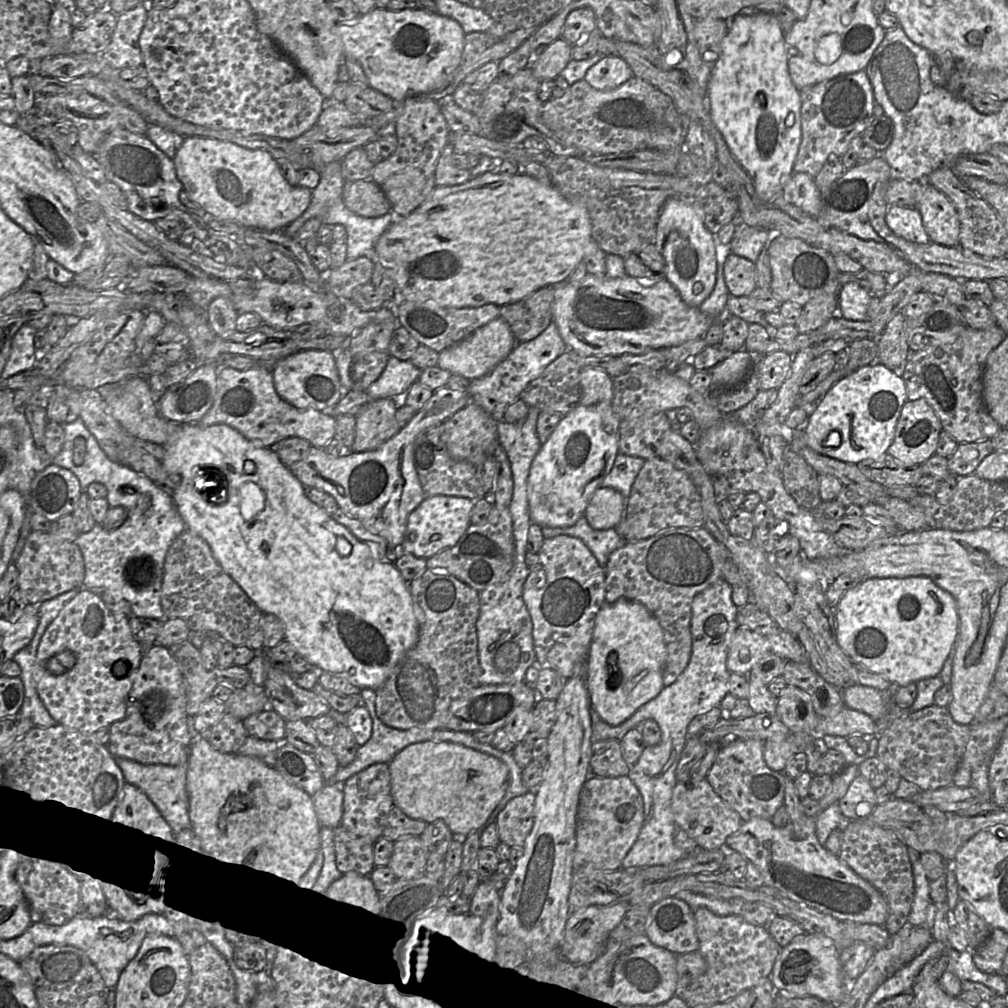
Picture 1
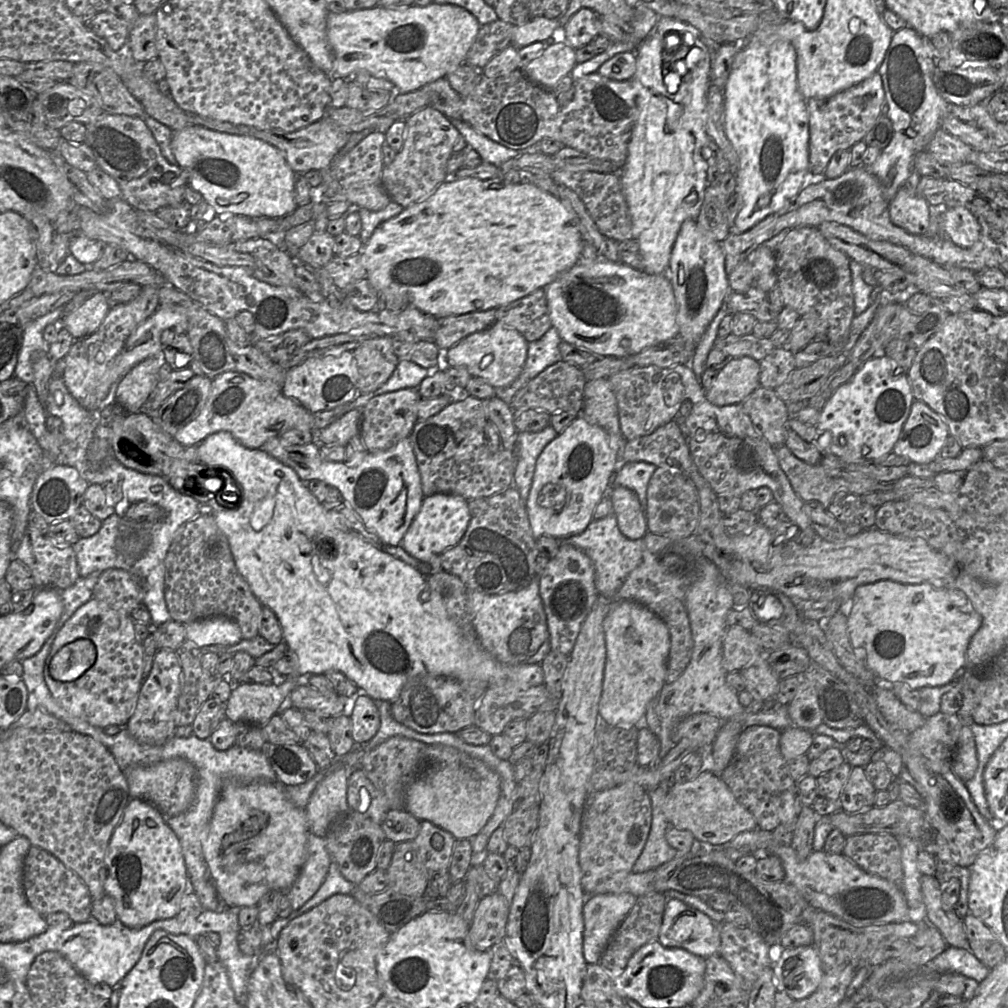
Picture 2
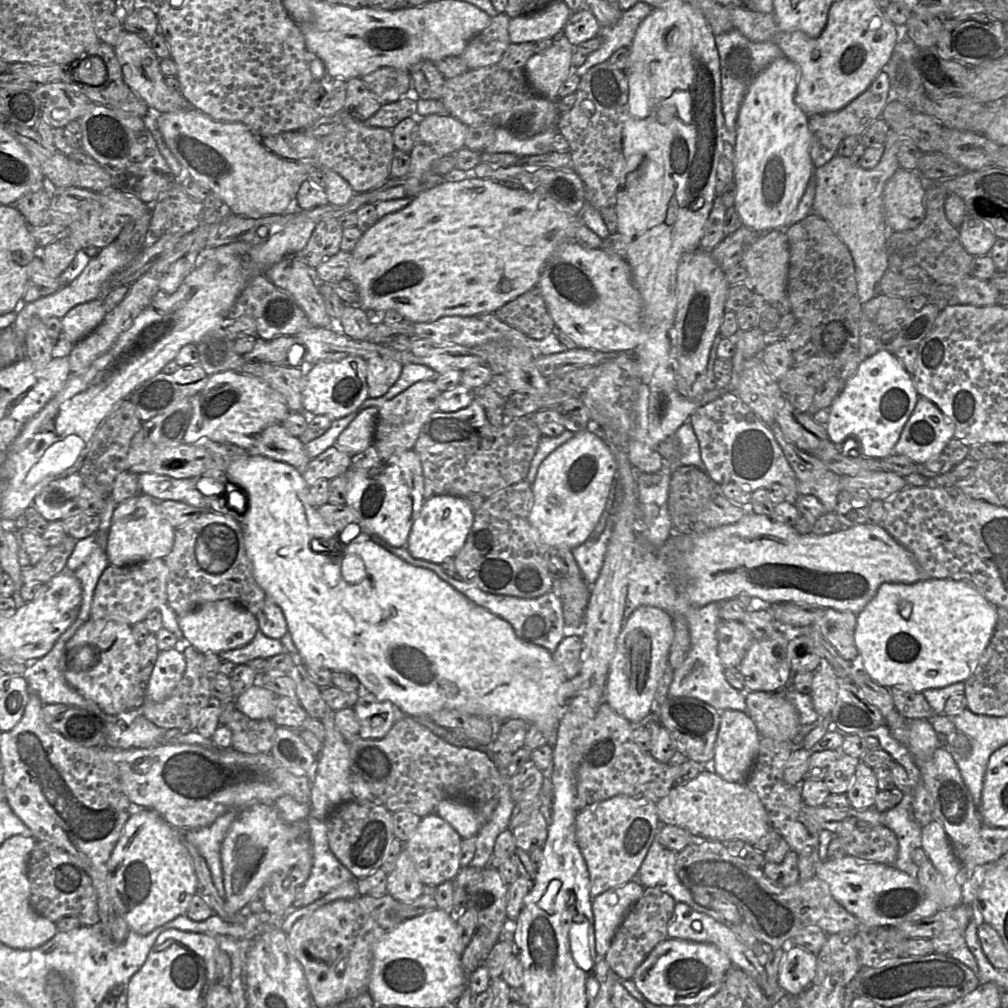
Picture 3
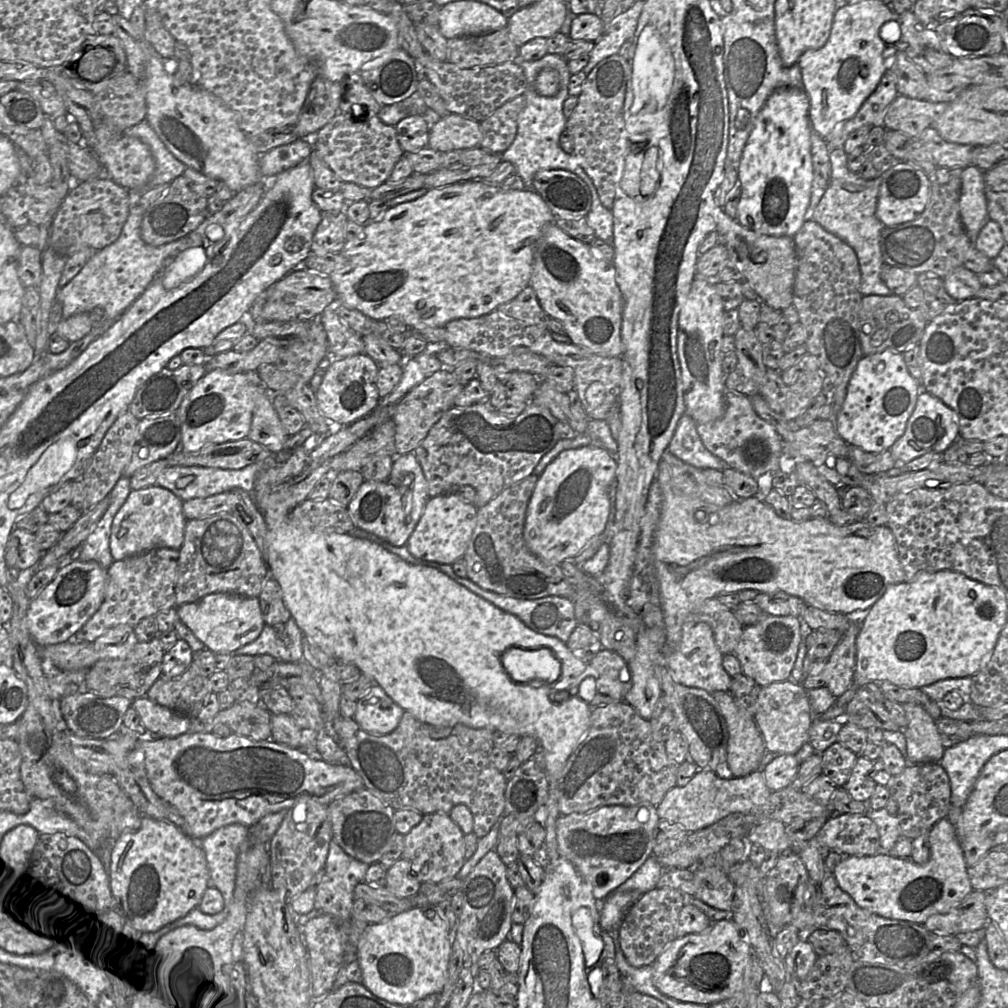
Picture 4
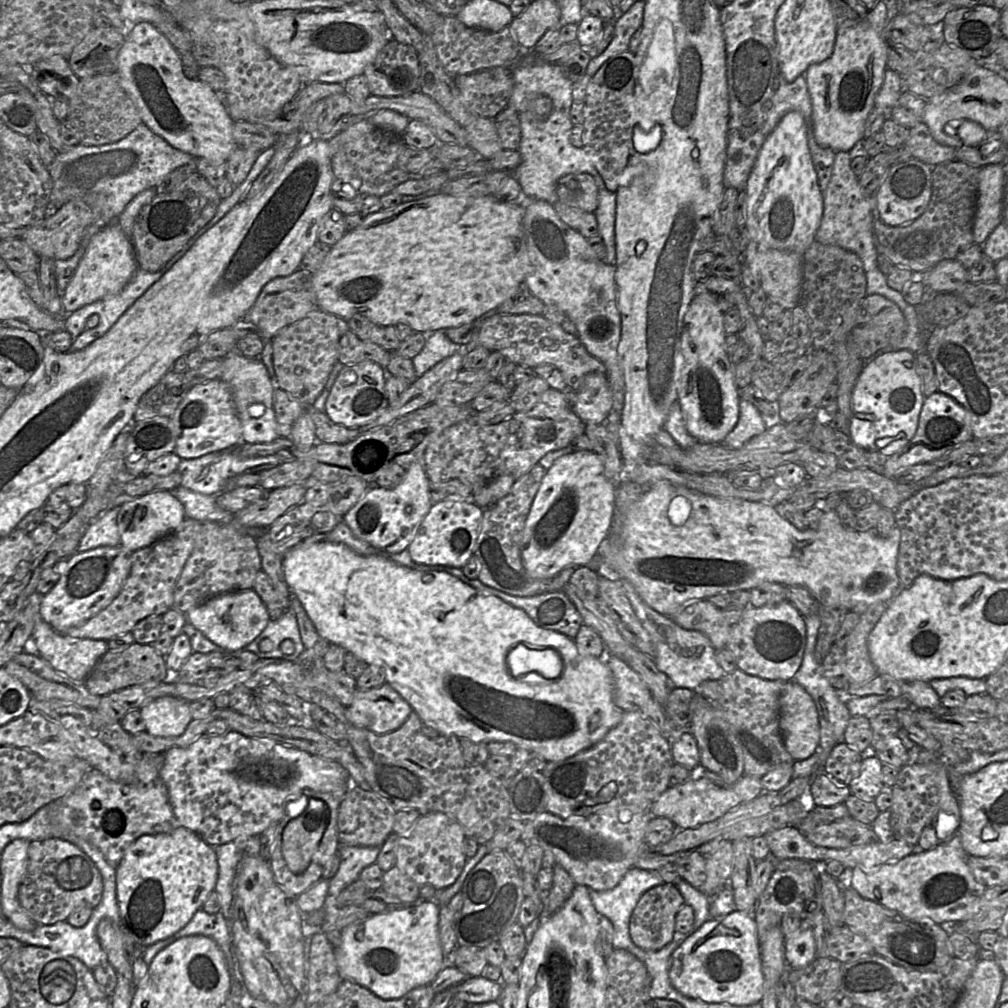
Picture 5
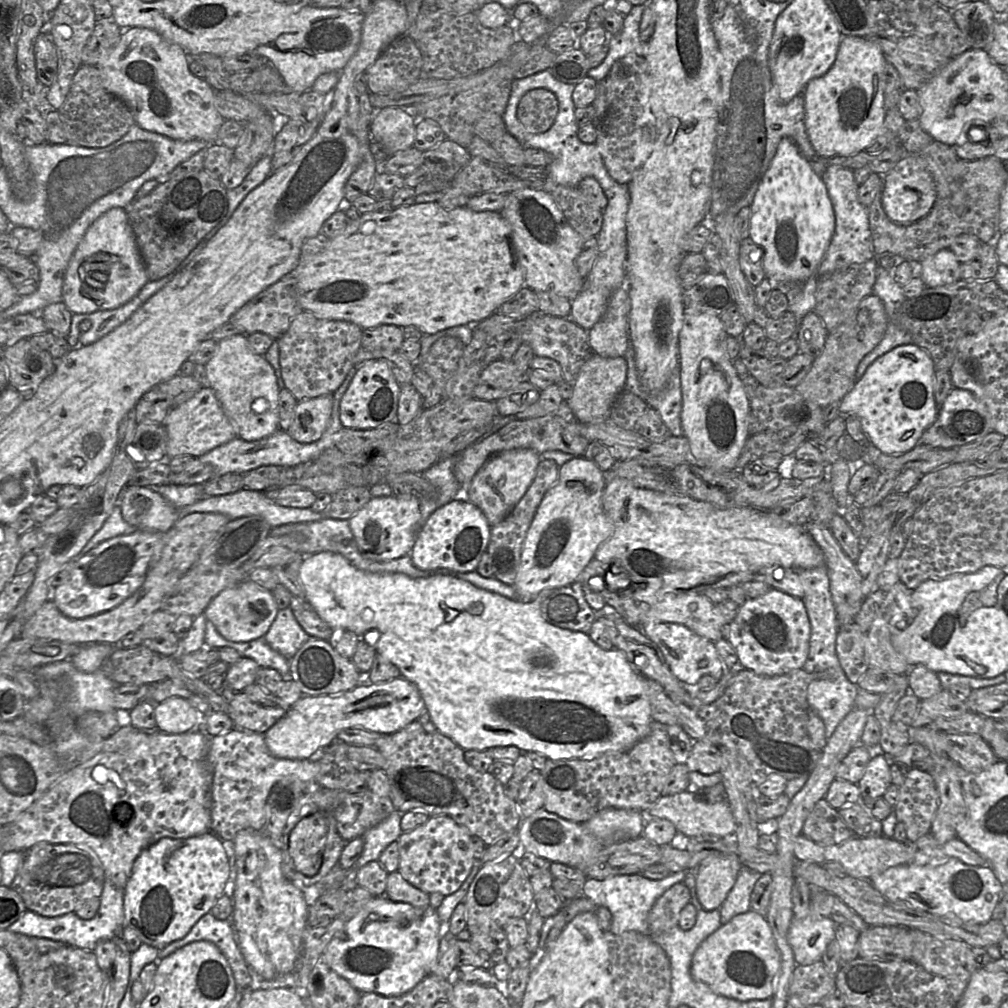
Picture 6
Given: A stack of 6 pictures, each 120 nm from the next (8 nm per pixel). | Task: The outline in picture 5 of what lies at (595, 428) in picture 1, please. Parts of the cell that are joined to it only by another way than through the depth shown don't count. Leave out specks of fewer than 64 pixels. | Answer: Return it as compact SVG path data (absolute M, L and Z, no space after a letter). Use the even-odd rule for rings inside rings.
M576 451L558 458L541 482L526 520L522 538L522 560L527 573L550 580L566 567L590 565L603 540L609 535L614 517L616 484L605 472L604 463L594 451Z

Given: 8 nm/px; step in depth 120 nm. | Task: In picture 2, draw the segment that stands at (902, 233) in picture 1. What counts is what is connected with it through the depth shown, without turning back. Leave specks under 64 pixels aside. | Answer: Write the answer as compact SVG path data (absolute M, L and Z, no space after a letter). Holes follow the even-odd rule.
M914 183L901 187L889 204L891 222L912 235L923 236L930 225L930 205L920 197Z

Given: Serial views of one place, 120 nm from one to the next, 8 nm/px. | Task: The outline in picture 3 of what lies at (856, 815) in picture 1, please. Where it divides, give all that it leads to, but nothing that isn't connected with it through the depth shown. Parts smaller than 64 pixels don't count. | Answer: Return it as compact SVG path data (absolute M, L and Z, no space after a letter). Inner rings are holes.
M859 761L855 769L853 781L846 793L851 808L866 809L874 807L878 791L877 779L872 767Z

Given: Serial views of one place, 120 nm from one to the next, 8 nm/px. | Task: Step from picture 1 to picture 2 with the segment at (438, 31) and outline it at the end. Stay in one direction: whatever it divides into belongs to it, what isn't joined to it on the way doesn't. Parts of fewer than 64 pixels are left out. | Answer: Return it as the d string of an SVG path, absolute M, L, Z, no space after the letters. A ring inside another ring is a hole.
M430 3L427 6L385 8L375 6L369 9L329 12L327 16L327 39L333 57L333 78L352 79L354 73L365 71L372 76L392 82L396 93L408 93L454 71L465 62L479 31L478 20L466 9L453 4Z

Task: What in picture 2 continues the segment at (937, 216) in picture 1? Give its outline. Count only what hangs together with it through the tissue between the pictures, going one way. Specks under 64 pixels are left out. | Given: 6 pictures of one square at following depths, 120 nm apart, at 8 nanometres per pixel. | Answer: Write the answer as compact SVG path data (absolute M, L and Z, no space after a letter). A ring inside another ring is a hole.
M943 207L942 230L954 244L971 248L982 239L982 226L966 207Z

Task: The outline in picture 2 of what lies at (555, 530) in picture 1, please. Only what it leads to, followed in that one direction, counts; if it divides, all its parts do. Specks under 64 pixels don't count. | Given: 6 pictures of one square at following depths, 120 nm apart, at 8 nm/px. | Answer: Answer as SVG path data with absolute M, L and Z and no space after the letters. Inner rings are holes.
M611 512L602 519L593 519L582 533L557 538L557 540L561 544L577 547L592 560L595 568L597 591L611 600L617 600L615 599L617 591L629 573L642 562L646 549L644 538L631 540L621 533L614 512Z

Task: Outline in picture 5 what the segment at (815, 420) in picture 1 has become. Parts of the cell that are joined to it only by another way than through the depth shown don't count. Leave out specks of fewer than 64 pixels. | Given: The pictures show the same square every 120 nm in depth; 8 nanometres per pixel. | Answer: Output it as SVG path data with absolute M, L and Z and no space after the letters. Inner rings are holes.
M909 350L884 352L873 359L865 360L851 395L852 418L848 435L853 442L868 451L891 456L901 450L915 435L919 415L925 400L921 379L915 367L915 353Z

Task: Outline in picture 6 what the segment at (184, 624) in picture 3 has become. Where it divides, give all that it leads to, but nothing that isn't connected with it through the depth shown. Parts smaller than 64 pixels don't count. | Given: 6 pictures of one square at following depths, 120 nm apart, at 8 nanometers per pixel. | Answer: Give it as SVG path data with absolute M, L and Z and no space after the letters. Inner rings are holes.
M249 580L219 592L207 605L203 614L216 630L227 640L247 642L263 637L279 611L272 591Z

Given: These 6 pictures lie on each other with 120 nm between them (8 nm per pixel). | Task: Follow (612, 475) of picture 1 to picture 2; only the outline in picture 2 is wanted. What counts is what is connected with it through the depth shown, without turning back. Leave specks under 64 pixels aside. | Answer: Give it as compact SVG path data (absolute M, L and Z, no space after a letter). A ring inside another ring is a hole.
M627 462L618 466L613 475L611 486L624 486L636 493L645 510L647 504L647 488L657 466L648 462Z

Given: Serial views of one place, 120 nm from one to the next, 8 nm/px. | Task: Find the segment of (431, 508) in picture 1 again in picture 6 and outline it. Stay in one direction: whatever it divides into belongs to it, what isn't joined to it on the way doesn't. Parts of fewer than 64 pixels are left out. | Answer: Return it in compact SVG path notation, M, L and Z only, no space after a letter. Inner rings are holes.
M466 498L455 499L436 509L418 530L410 552L412 563L424 571L476 571L487 551L491 527L481 510Z

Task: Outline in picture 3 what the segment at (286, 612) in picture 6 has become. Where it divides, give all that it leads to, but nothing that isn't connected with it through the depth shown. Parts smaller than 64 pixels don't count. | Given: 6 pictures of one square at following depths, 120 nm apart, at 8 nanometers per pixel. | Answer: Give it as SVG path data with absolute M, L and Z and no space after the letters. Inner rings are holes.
M258 630L248 644L236 649L222 651L218 655L238 665L246 664L255 658L268 659L283 652L290 653L293 658L298 657L297 648L289 632L278 640L269 638Z

